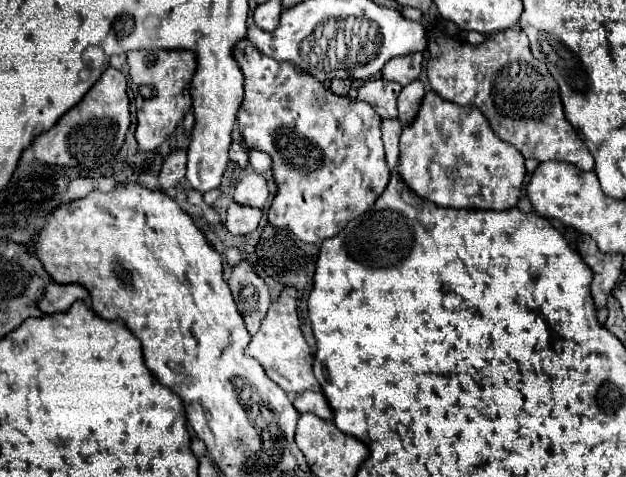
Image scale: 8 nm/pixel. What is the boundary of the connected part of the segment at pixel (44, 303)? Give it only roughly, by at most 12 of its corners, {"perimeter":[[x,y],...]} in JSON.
{"perimeter":[[50,283],[40,299],[44,313],[64,313],[86,301],[78,283]]}

